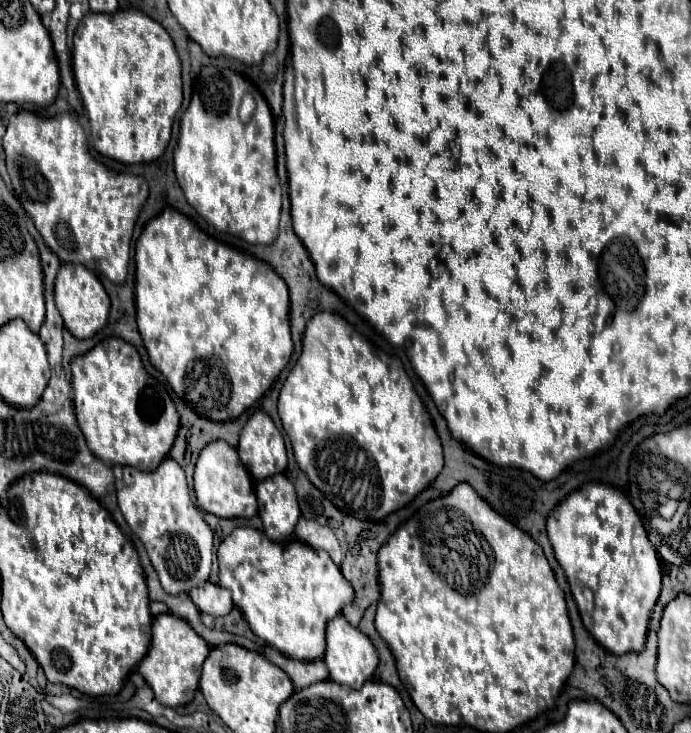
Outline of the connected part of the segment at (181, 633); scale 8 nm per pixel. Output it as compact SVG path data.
M159 614L153 618L149 652L141 660L139 672L163 706L177 708L193 700L201 674L201 664L207 654L207 642L203 642L203 638L199 638L199 634L195 634L195 630L183 618L177 618L173 614Z

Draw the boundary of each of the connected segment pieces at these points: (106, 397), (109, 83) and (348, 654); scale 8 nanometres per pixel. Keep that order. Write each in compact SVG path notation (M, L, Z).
M105 338L71 362L71 388L77 424L89 450L109 466L135 466L151 472L169 454L179 430L179 414L167 390L143 368L137 350L121 338Z
M117 10L115 14L87 12L73 36L73 76L81 94L83 108L91 124L91 142L95 150L107 158L137 164L157 160L169 140L175 114L181 108L181 62L171 36L141 10Z
M341 614L327 622L325 640L327 640L327 650L325 650L323 660L329 668L329 678L337 684L349 686L353 690L361 690L363 682L373 676L373 672L377 668L377 662L379 662L375 646L371 644L371 640L359 628L351 626Z

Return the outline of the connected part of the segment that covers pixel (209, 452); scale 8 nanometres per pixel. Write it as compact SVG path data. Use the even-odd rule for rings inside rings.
M213 440L199 452L193 474L193 488L199 508L209 514L221 518L251 518L257 512L255 484L247 470L243 470L237 450L233 446L227 446L223 440Z

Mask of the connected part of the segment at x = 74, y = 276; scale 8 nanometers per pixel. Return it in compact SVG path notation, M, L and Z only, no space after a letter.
M61 264L61 270L55 280L55 304L67 330L75 338L89 338L107 324L109 316L109 296L99 282L97 274L79 264Z

